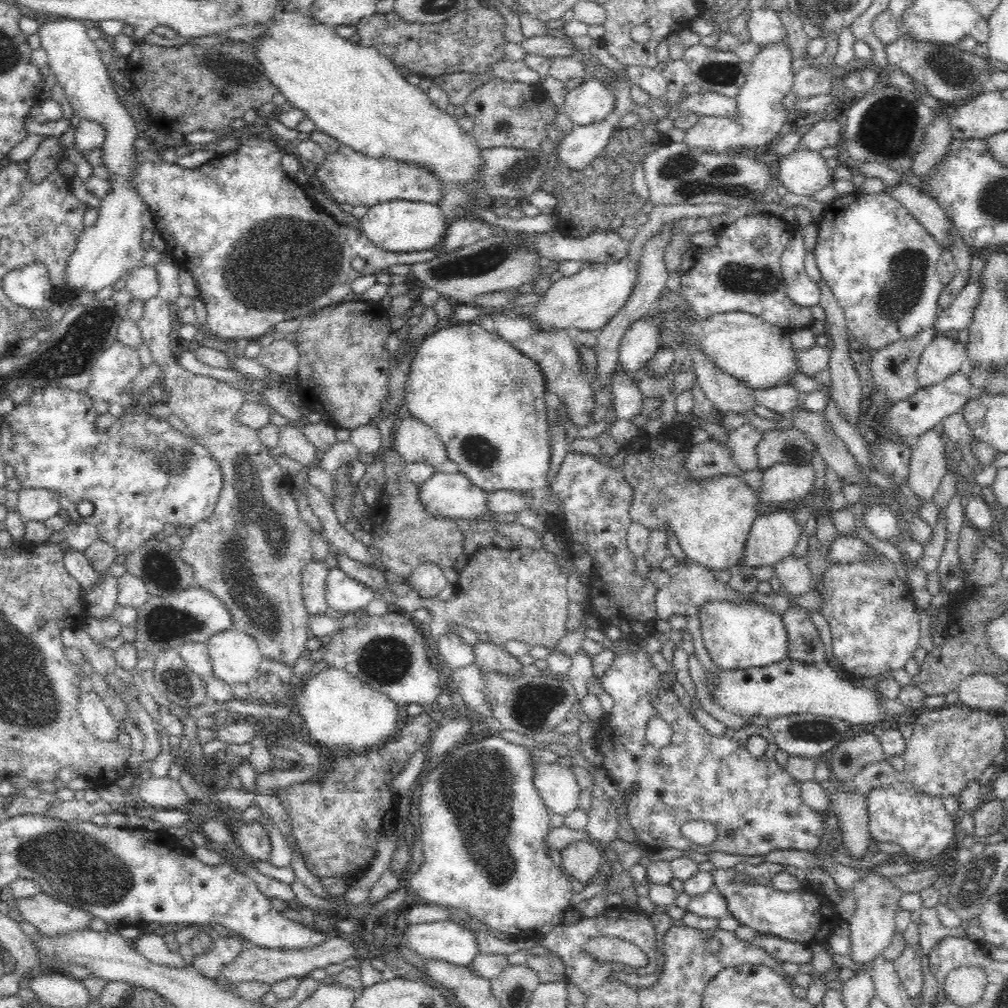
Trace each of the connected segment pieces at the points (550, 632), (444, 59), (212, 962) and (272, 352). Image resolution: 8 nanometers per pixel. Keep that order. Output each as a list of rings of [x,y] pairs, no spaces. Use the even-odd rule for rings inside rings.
[[[491,544],[479,547],[472,558],[468,557],[466,567],[459,573],[458,582],[455,586],[456,596],[447,601],[432,600],[432,606],[428,604],[428,598],[422,598],[415,590],[404,596],[396,596],[387,593],[385,597],[392,607],[401,606],[404,611],[414,613],[419,608],[426,608],[430,613],[425,632],[427,636],[437,640],[449,633],[458,634],[460,628],[469,628],[482,636],[486,642],[497,645],[499,648],[505,646],[506,642],[516,640],[531,647],[544,647],[554,651],[560,640],[569,634],[568,632],[568,596],[569,576],[560,570],[556,562],[557,556],[546,550],[532,551],[525,545],[520,548],[505,549]]]
[[[486,4],[476,9],[467,8],[439,24],[408,23],[394,12],[376,12],[372,18],[363,19],[357,25],[359,44],[362,47],[373,47],[400,71],[406,69],[412,75],[430,79],[456,72],[490,72],[492,65],[505,58],[508,44],[505,30],[506,24],[501,12]]]
[[[232,933],[231,937],[221,937],[214,941],[213,947],[207,953],[195,957],[192,966],[202,976],[217,980],[222,970],[232,964],[232,961],[248,946],[251,945],[243,936]],[[243,941],[246,941],[244,947]]]
[[[286,339],[262,347],[256,358],[282,382],[296,375],[299,352],[295,343],[288,342]]]

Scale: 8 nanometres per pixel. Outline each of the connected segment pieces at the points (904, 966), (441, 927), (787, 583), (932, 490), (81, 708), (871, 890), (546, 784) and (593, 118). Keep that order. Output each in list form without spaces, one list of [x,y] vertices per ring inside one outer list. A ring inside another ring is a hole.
[[[908,944],[903,953],[894,961],[894,967],[902,987],[910,999],[921,998],[924,976],[920,956]]]
[[[448,919],[426,924],[410,923],[404,937],[409,948],[422,960],[440,959],[452,965],[470,967],[480,954],[476,934]]]
[[[790,555],[774,566],[775,577],[780,579],[782,588],[790,596],[802,596],[813,583],[813,576],[806,558]]]
[[[940,427],[925,432],[912,445],[906,482],[920,503],[937,494],[942,478],[950,471],[950,461],[944,455],[944,446],[944,431],[941,432]]]
[[[78,692],[78,713],[82,723],[92,735],[101,741],[118,740],[118,721],[108,711],[104,701],[96,692]]]
[[[872,869],[866,871],[864,878],[855,880],[851,890],[856,908],[852,918],[848,920],[852,947],[850,957],[856,965],[863,966],[874,960],[878,954],[883,954],[884,950],[892,944],[892,940],[898,936],[896,929],[899,927],[895,921],[896,914],[901,911],[898,900],[905,892],[900,891],[894,881],[873,872]]]
[[[536,762],[534,785],[550,815],[568,816],[581,808],[580,786],[573,770],[559,763]]]
[[[589,76],[567,94],[562,109],[574,126],[586,127],[604,120],[613,111],[615,100],[610,86]]]

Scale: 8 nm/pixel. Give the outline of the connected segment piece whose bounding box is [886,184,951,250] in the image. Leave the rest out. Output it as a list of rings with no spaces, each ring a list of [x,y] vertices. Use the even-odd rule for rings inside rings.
[[[897,184],[886,192],[926,228],[934,241],[940,245],[940,250],[944,247],[951,248],[949,220],[934,197],[924,195],[921,188],[912,185]]]

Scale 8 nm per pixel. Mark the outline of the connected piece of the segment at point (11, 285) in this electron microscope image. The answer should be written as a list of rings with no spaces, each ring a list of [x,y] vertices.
[[[32,263],[14,270],[3,278],[5,294],[19,307],[49,314],[56,303],[52,301],[53,286],[44,263]]]

